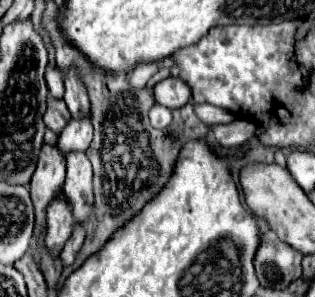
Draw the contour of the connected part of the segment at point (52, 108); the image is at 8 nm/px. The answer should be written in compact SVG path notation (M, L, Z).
M48 96L48 102L46 104L48 104L48 108L44 112L44 124L52 132L60 134L62 128L64 128L64 124L70 120L68 106L64 104L64 100L58 100L58 98L52 98L52 96Z

